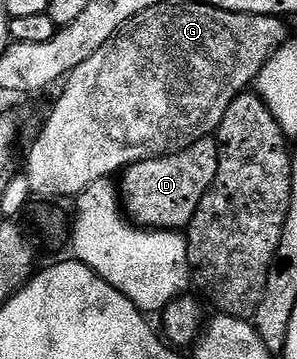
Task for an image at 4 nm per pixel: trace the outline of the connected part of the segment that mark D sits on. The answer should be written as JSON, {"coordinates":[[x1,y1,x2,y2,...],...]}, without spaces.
{"coordinates":[[214,138,197,141,176,155,142,159,126,168,118,180,122,206,131,222,144,229,182,232,193,221,197,205,201,205,205,193,213,185,218,164,219,144]]}

